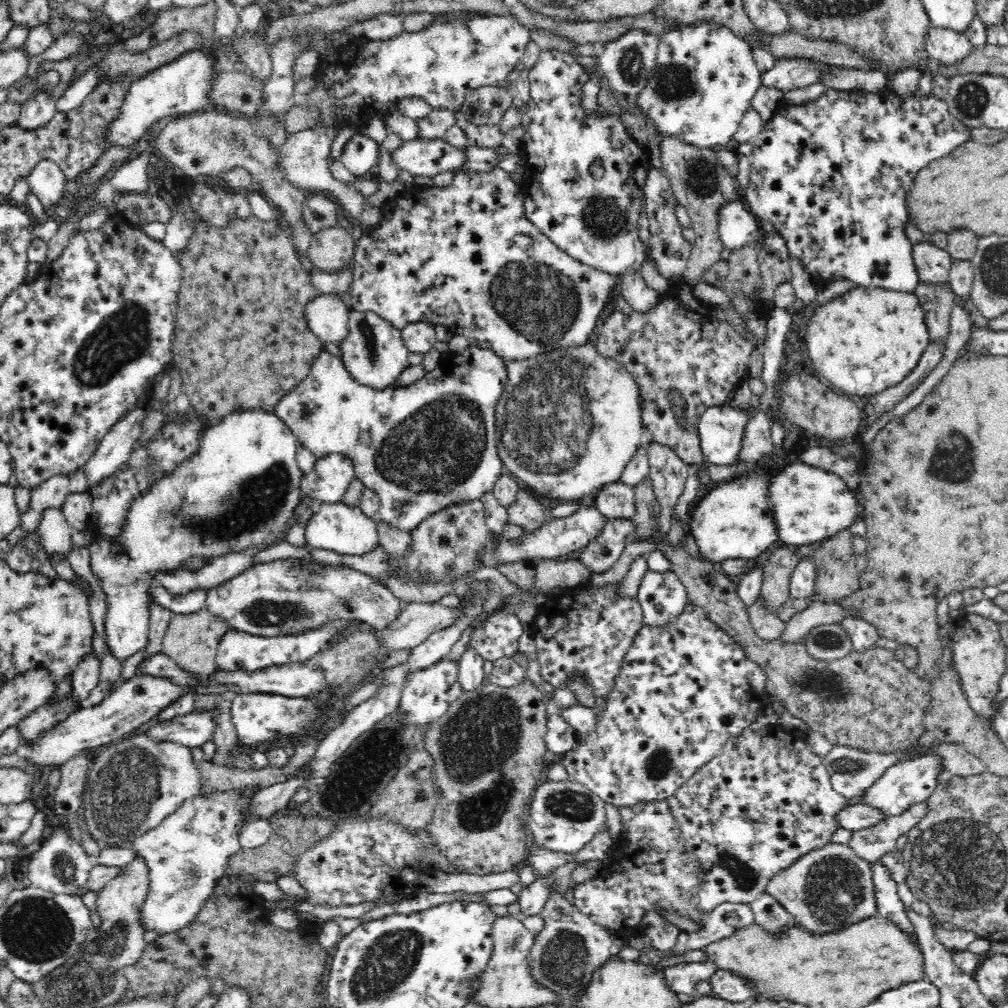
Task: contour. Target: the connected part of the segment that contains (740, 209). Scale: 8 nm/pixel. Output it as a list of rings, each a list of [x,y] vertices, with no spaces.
[[[744,200],[728,202],[720,208],[718,234],[731,252],[746,246],[759,249],[766,232],[759,217],[750,211]]]

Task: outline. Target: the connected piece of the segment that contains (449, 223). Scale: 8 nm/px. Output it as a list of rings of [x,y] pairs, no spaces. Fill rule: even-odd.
[[[496,166],[489,171],[458,171],[453,173],[452,182],[445,187],[428,187],[418,196],[410,198],[395,197],[383,207],[383,218],[380,226],[366,236],[362,234],[356,245],[356,253],[351,263],[352,290],[347,297],[351,310],[358,312],[374,312],[382,320],[391,324],[395,330],[402,331],[410,323],[440,324],[450,328],[454,335],[465,336],[471,346],[496,351],[496,355],[511,362],[530,360],[540,354],[559,348],[570,346],[586,346],[600,324],[606,306],[614,300],[614,292],[618,288],[617,278],[607,272],[582,264],[566,252],[563,252],[556,243],[553,243],[545,234],[542,234],[526,216],[524,216],[524,193],[520,192],[519,183],[514,182],[508,172]]]

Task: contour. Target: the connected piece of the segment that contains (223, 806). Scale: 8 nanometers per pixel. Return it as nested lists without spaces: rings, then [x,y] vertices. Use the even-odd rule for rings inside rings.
[[[248,787],[242,794],[238,790],[224,790],[224,792],[210,792],[196,794],[194,798],[186,800],[176,812],[168,815],[156,828],[148,829],[140,836],[132,837],[131,846],[138,851],[149,868],[150,892],[146,904],[142,908],[142,923],[145,931],[153,930],[160,936],[176,932],[190,924],[198,916],[204,901],[219,888],[222,878],[227,872],[230,856],[241,849],[239,830],[248,822],[243,822],[241,810],[247,807],[253,792]]]

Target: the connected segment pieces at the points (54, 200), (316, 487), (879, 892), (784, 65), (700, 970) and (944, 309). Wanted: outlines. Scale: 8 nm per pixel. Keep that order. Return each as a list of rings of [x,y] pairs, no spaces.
[[[52,160],[40,161],[26,176],[26,180],[30,192],[37,196],[42,206],[49,212],[52,206],[60,204],[69,181],[60,166]]]
[[[327,455],[317,462],[314,471],[305,474],[303,495],[320,503],[342,503],[356,479],[354,464],[346,455]]]
[[[880,860],[871,863],[871,868],[873,869],[878,914],[888,917],[892,921],[898,921],[901,928],[911,932],[916,938],[914,927],[912,927],[905,911],[907,906],[898,895],[896,879],[892,877],[892,871]]]
[[[806,58],[777,59],[771,70],[762,73],[761,84],[785,93],[819,82],[819,76],[824,73],[823,66]]]
[[[706,960],[706,962],[685,962],[664,968],[668,985],[686,998],[686,1001],[700,998],[696,992],[696,984],[700,982],[710,982],[714,974],[721,970],[716,962]]]
[[[918,282],[913,290],[924,310],[929,344],[942,344],[950,331],[950,313],[954,306],[955,294],[949,286],[936,286]]]

